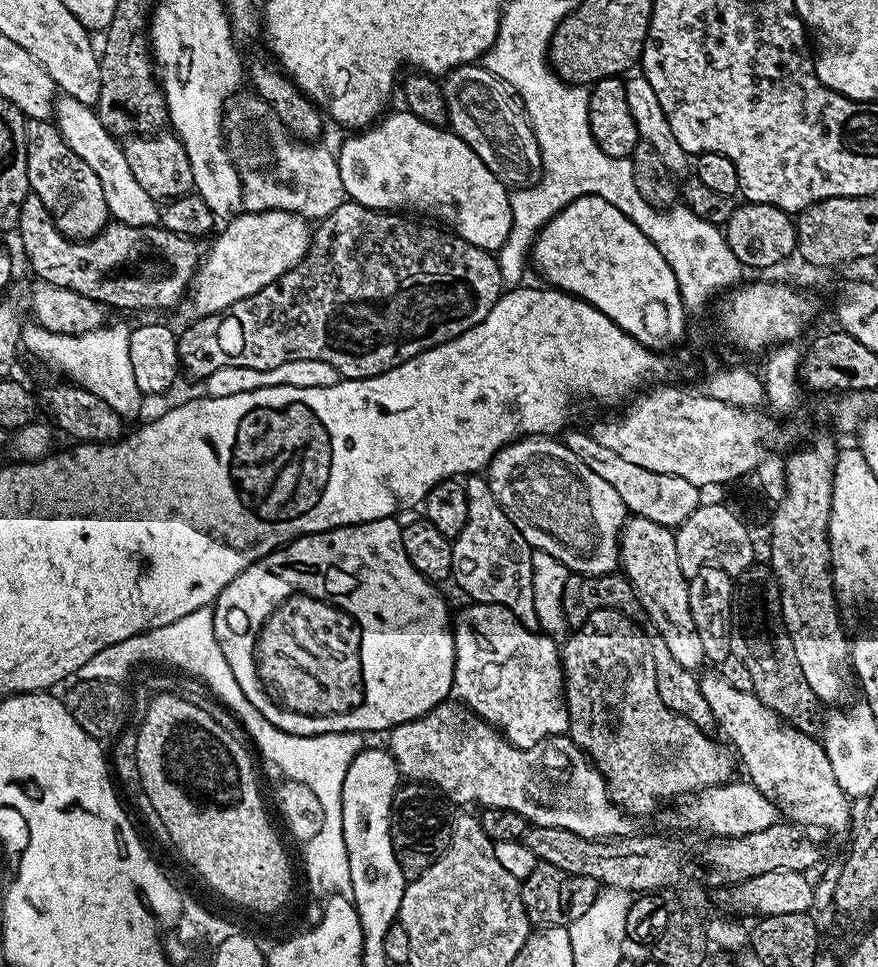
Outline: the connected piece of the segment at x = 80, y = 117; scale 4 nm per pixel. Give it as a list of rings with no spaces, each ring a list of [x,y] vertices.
[[[64,94],[55,101],[54,116],[66,146],[70,146],[70,150],[74,150],[74,154],[78,154],[78,158],[82,158],[82,162],[86,162],[86,166],[98,174],[98,182],[102,182],[102,194],[106,194],[109,217],[115,223],[139,228],[159,225],[161,205],[150,194],[146,194],[146,190],[142,190],[138,178],[134,178],[130,171],[130,162],[126,162],[121,141],[111,136],[106,126],[102,126],[95,111]]]

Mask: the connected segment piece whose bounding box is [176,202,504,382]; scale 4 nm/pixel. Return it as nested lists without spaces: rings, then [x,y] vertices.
[[[351,202],[338,206],[334,214],[315,225],[308,253],[282,278],[258,294],[234,302],[223,315],[193,319],[193,324],[179,333],[176,349],[181,369],[200,382],[222,366],[270,370],[286,362],[314,358],[330,362],[345,380],[361,380],[394,370],[394,366],[402,366],[402,362],[480,324],[502,295],[504,279],[495,259],[451,230],[415,224],[407,218],[412,219]]]

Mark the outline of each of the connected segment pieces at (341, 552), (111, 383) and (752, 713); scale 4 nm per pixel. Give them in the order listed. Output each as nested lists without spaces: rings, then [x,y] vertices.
[[[387,516],[381,520],[371,520],[361,524],[347,524],[341,528],[331,528],[329,532],[311,532],[309,536],[299,536],[296,540],[282,548],[277,548],[268,556],[256,560],[242,574],[238,574],[218,594],[216,603],[211,605],[214,634],[221,652],[234,672],[234,678],[250,700],[250,706],[286,734],[299,736],[317,736],[327,732],[368,732],[387,733],[399,724],[410,722],[419,716],[425,716],[434,706],[449,699],[453,691],[454,678],[454,638],[448,604],[440,597],[435,583],[427,580],[414,566],[410,566],[410,558],[406,558],[406,550],[402,550],[401,523],[399,519]]]
[[[35,322],[25,323],[22,328],[22,348],[23,351],[33,352],[40,356],[44,364],[49,364],[52,368],[57,368],[60,372],[65,372],[67,379],[75,385],[80,385],[91,394],[97,395],[107,406],[113,408],[121,418],[132,416],[140,408],[142,393],[138,390],[138,382],[134,382],[134,366],[130,366],[130,338],[128,337],[130,328],[124,324],[108,324],[96,329],[94,332],[81,332],[73,334],[71,332],[51,332],[46,330],[41,324]]]
[[[718,670],[699,677],[698,695],[706,698],[716,719],[716,728],[728,735],[727,743],[734,749],[739,763],[741,760],[748,767],[747,779],[763,796],[767,796],[783,811],[785,808],[788,811],[787,819],[791,823],[807,826],[809,829],[821,828],[824,832],[849,831],[853,823],[852,812],[848,809],[850,798],[842,790],[842,786],[838,786],[838,778],[834,778],[834,770],[830,767],[830,758],[826,758],[823,743],[817,737],[815,740],[815,735],[800,732],[792,725],[785,724],[778,714],[774,714],[774,710],[770,710],[757,698],[755,692],[734,690],[734,686],[730,686],[730,682],[726,682],[726,678]]]

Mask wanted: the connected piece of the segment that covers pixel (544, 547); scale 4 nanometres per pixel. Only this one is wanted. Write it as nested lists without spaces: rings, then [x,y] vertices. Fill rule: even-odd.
[[[533,436],[513,441],[500,449],[488,464],[486,479],[494,498],[532,549],[558,558],[569,573],[577,576],[610,576],[617,571],[620,564],[618,537],[626,523],[624,502],[610,482],[594,474],[594,470],[559,439]]]

